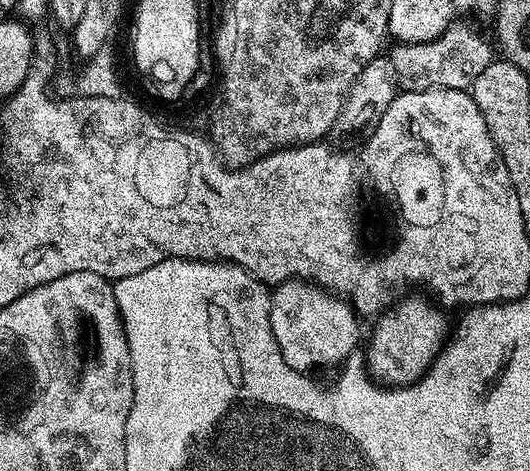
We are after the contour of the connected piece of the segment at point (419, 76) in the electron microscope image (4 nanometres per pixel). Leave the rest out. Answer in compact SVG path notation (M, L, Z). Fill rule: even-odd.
M462 18L455 19L447 26L443 36L437 36L432 42L423 44L395 43L394 49L388 52L388 59L394 67L394 74L398 81L399 89L407 92L423 92L429 88L461 88L468 90L480 78L481 71L494 59L494 48L489 40L480 32L477 32L470 24L465 24Z

